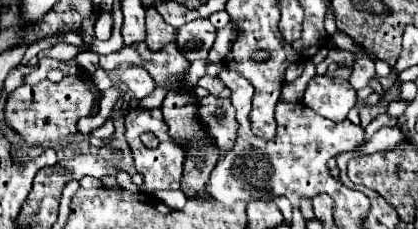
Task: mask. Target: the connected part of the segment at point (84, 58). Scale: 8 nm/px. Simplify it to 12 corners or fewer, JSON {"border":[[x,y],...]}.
{"border":[[94,52],[79,53],[75,59],[92,75],[99,67]]}

